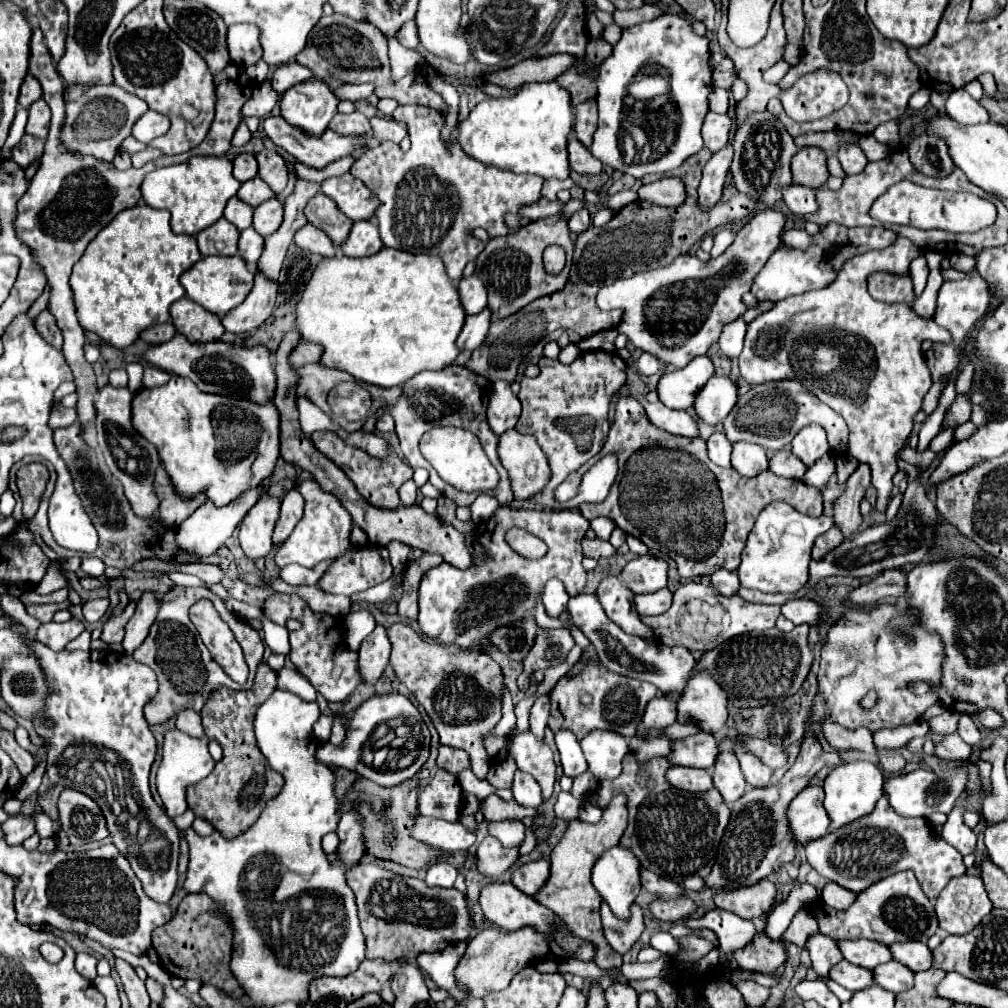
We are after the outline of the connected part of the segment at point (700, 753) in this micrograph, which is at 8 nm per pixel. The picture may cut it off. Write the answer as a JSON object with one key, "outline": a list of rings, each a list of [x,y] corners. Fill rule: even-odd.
{"outline":[[[696,733],[684,739],[672,741],[672,751],[666,755],[670,765],[684,767],[700,767],[710,771],[714,767],[714,759],[718,755],[718,741],[714,735]]]}

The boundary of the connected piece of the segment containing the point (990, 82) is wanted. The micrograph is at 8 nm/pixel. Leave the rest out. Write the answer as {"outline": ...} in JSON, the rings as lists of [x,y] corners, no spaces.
{"outline":[[[984,73],[984,75],[980,75],[980,77],[978,77],[978,80],[983,86],[984,94],[989,97],[994,97],[997,85],[993,75],[990,75],[990,73]]]}

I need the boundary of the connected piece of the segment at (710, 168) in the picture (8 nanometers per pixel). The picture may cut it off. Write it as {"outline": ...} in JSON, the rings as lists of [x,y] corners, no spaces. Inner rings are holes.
{"outline":[[[730,139],[724,149],[716,151],[702,169],[702,181],[698,187],[698,205],[704,211],[712,209],[712,205],[716,205],[716,201],[720,201],[722,197],[722,187],[728,179],[728,171],[732,165],[732,141],[734,139]]]}

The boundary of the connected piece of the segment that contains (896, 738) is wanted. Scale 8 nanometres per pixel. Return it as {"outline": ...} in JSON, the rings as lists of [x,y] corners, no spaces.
{"outline":[[[916,721],[912,725],[902,725],[900,729],[882,729],[874,733],[874,745],[876,747],[890,747],[890,749],[900,749],[904,743],[908,743],[914,737],[924,737],[928,731],[926,721]]]}

